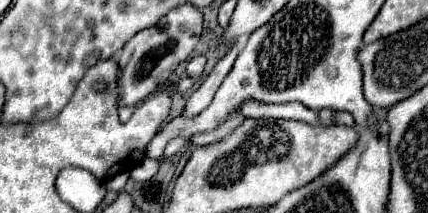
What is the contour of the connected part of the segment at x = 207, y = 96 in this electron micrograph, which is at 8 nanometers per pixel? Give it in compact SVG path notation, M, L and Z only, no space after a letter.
M231 47L225 57L221 57L217 61L217 65L213 67L213 71L205 77L205 81L201 83L201 87L187 99L187 105L185 105L185 117L195 117L197 113L201 113L205 107L209 107L209 103L213 101L213 95L215 91L219 89L221 81L225 79L225 75L231 71L233 67L233 61L235 57L239 55L239 49L237 47Z

